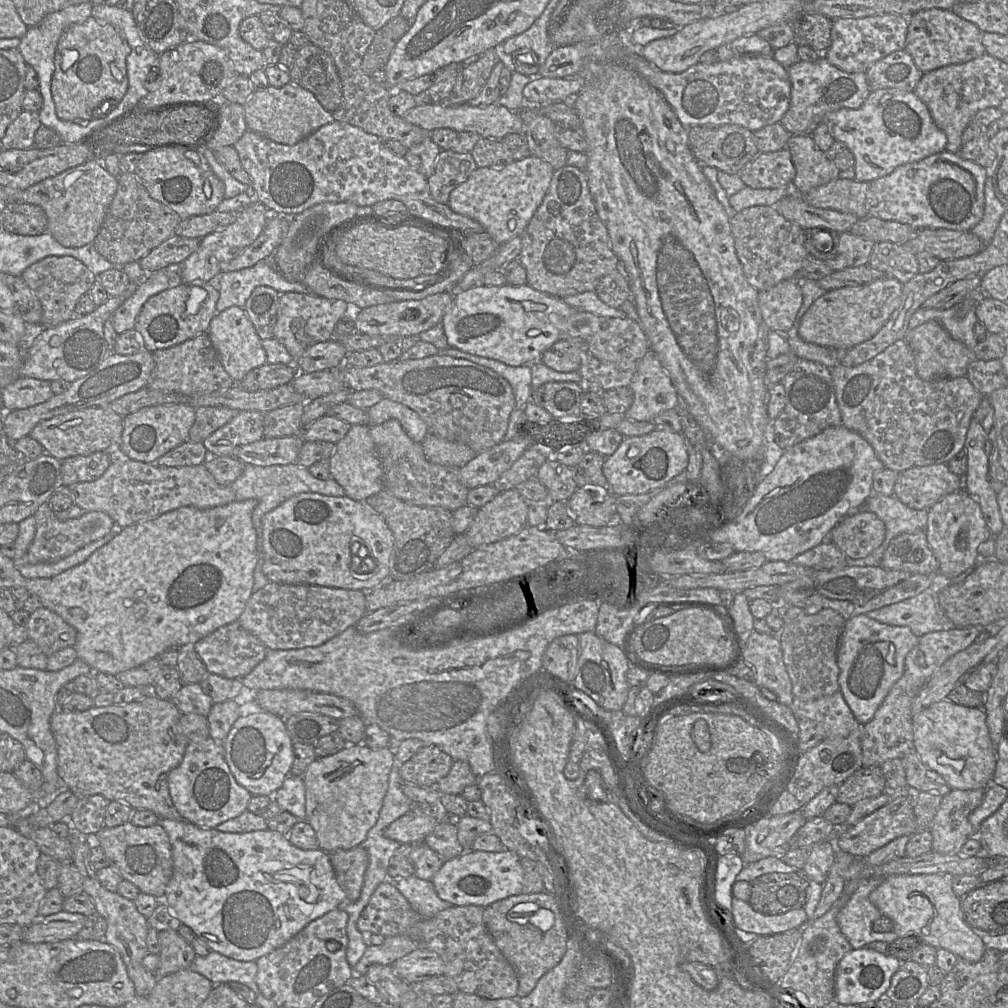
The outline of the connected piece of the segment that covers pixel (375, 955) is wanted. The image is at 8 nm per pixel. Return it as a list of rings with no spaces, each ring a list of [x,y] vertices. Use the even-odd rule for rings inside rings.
[[[391,936],[385,938],[381,945],[368,945],[360,961],[351,966],[354,975],[365,975],[373,964],[391,966],[396,960],[422,947],[418,942],[407,936]]]

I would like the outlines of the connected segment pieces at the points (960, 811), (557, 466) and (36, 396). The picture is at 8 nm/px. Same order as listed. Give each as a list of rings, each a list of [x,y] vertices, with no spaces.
[[[952,789],[943,796],[929,828],[933,836],[933,851],[960,854],[962,846],[973,835],[969,815],[981,804],[985,789]]]
[[[547,461],[534,477],[539,480],[549,492],[549,501],[567,501],[578,488],[574,470],[559,461]]]
[[[19,377],[1,389],[3,409],[5,411],[25,409],[49,400],[55,395],[50,388],[50,382]]]

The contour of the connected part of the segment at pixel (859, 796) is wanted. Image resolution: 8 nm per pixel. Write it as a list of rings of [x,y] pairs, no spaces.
[[[861,767],[839,785],[836,802],[851,807],[857,802],[881,795],[886,780],[879,767]]]

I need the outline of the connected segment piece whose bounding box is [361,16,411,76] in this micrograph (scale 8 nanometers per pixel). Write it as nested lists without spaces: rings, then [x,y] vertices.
[[[397,16],[375,31],[375,36],[362,59],[362,71],[370,76],[374,71],[384,69],[397,42],[410,26],[406,19]]]

